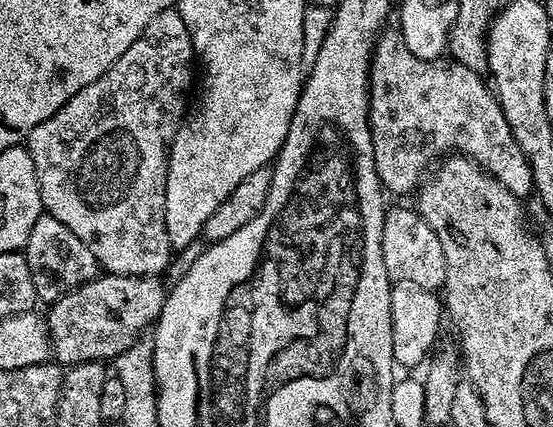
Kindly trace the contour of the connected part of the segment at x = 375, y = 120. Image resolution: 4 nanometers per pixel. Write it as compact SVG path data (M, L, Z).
M386 30L379 35L378 39L374 41L374 51L370 58L370 133L372 134L372 142L374 143L376 174L378 175L379 182L382 183L383 189L387 193L395 192L398 196L404 195L405 192L411 191L410 193L413 193L419 187L420 181L427 175L428 169L435 161L445 157L447 154L455 152L470 157L471 160L474 160L482 168L485 168L512 195L519 198L525 198L528 194L531 195L534 179L532 178L530 163L524 158L524 154L520 150L516 138L512 138L512 126L508 126L508 118L504 118L504 110L500 106L497 95L492 91L491 85L487 81L485 84L482 81L483 77L479 73L468 70L468 66L464 66L460 61L453 58L439 58L437 60L416 58L416 54L412 54L412 50L408 50L408 42L404 42L401 31L393 31L389 32L389 30Z

